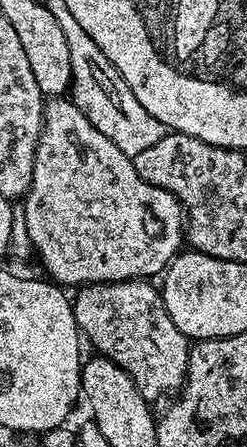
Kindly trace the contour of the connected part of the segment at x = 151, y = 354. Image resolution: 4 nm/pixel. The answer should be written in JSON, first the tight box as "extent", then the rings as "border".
{"extent":[72,279,191,403],"border":[[[138,279],[135,281],[103,281],[100,283],[94,283],[91,285],[80,286],[76,290],[75,296],[72,298],[73,302],[73,314],[77,320],[77,328],[81,331],[81,336],[86,342],[89,341],[94,345],[96,352],[100,356],[105,357],[108,361],[113,361],[123,371],[129,373],[129,377],[135,383],[135,387],[139,391],[139,395],[143,395],[143,399],[150,403],[156,403],[160,399],[161,393],[169,393],[173,395],[180,390],[181,386],[185,383],[185,372],[187,371],[187,363],[189,362],[189,351],[191,348],[190,338],[183,335],[183,331],[179,331],[179,327],[175,327],[175,323],[171,323],[171,315],[167,315],[167,307],[163,303],[161,298],[160,288],[149,279]]]}

